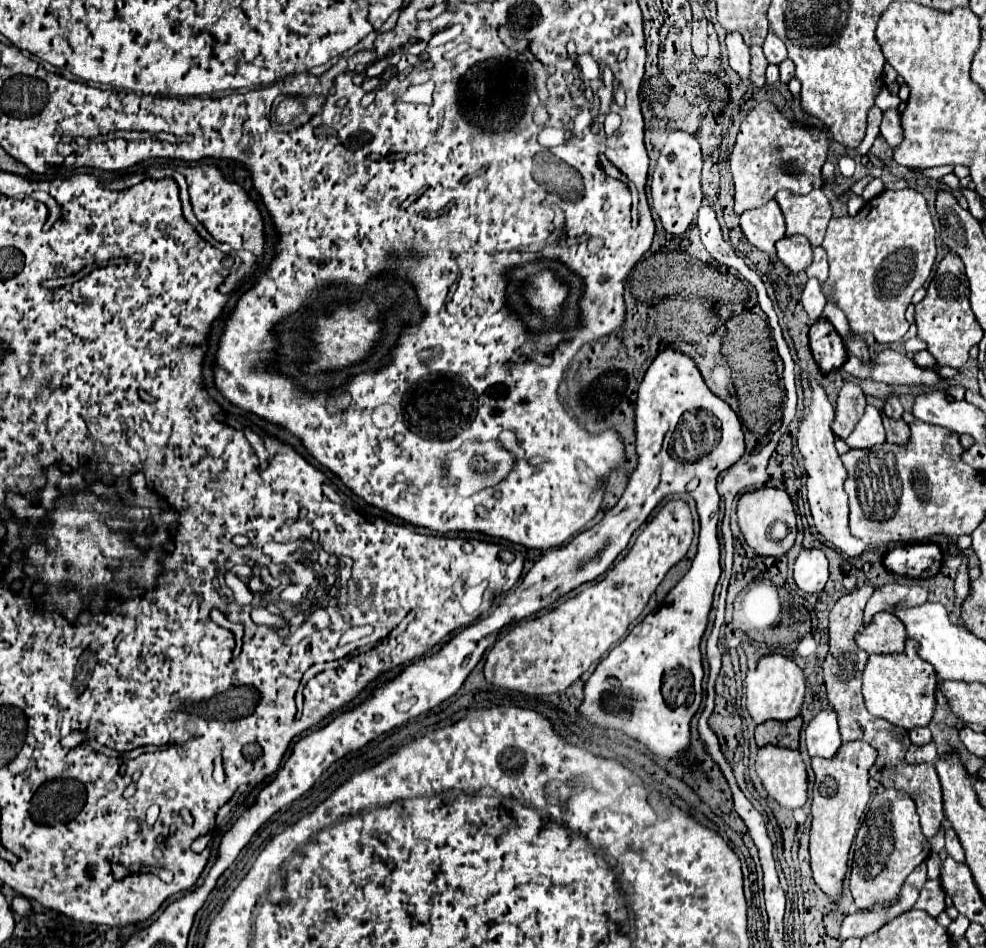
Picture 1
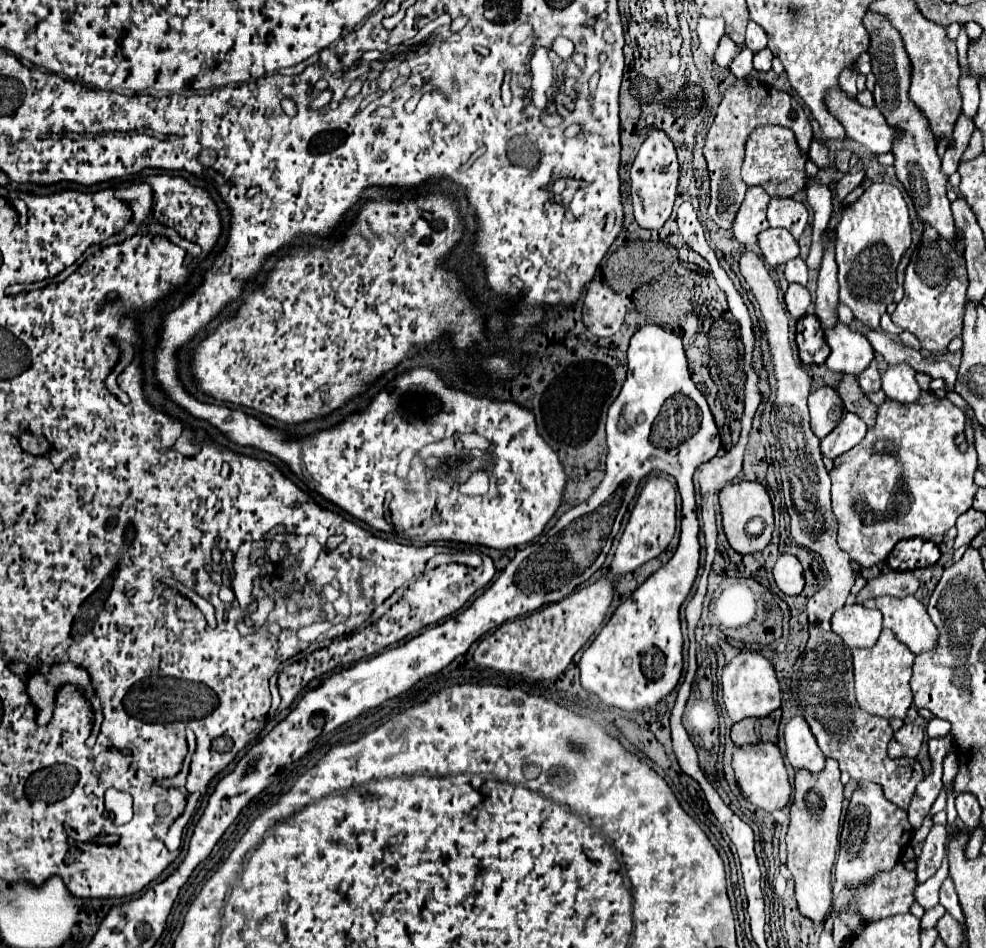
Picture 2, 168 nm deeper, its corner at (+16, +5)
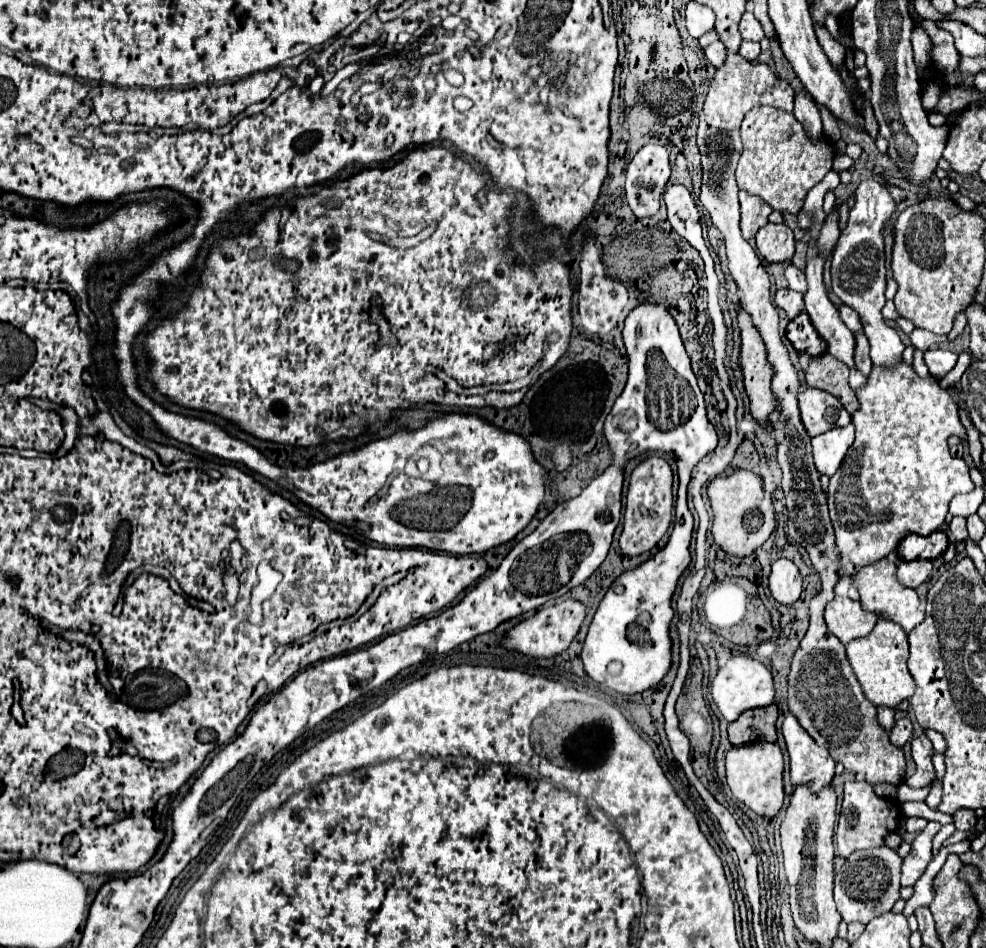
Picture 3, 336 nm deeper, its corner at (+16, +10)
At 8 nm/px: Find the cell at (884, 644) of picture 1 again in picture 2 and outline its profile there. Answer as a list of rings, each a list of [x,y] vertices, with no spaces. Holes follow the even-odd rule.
[[[848,603],[832,615],[832,631],[850,647],[872,647],[882,631],[882,613]]]

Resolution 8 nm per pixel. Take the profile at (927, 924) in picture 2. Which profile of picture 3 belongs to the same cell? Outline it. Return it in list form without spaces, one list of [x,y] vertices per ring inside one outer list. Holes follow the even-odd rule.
[[[968,840],[940,848],[940,852],[938,852],[938,854],[934,856],[934,860],[928,864],[926,872],[924,872],[924,874],[920,876],[920,880],[914,884],[914,894],[906,900],[906,906],[904,906],[904,912],[902,912],[906,918],[910,918],[918,906],[930,906],[932,896],[934,896],[934,890],[932,890],[934,876],[938,874],[938,868],[944,866],[948,854],[952,854],[952,852],[962,854],[962,852],[966,852],[968,848],[970,848],[970,842],[968,842]]]

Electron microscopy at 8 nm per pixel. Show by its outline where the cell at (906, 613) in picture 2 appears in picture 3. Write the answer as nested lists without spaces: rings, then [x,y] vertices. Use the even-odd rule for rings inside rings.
[[[886,556],[884,560],[878,560],[872,566],[864,566],[862,570],[858,570],[858,574],[854,576],[854,586],[858,588],[860,594],[860,604],[864,610],[868,612],[882,612],[888,614],[890,620],[894,620],[896,624],[900,624],[906,632],[910,632],[916,624],[920,624],[920,620],[924,620],[924,610],[920,606],[918,594],[912,588],[904,588],[898,580],[896,580],[896,556]]]

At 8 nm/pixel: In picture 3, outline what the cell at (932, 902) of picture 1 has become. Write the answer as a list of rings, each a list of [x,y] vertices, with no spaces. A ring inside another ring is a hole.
[[[886,846],[872,850],[868,848],[864,852],[854,852],[852,856],[848,856],[848,860],[836,870],[834,880],[834,900],[842,920],[846,924],[868,924],[872,918],[890,912],[894,902],[900,898],[900,866],[902,858],[896,854],[896,850],[890,850]]]

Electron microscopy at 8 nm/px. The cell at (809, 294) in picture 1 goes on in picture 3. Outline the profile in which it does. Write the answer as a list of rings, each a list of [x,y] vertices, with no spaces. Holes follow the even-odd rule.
[[[782,288],[782,290],[776,290],[776,296],[774,296],[776,304],[788,314],[788,318],[792,320],[794,316],[798,316],[802,310],[804,310],[804,300],[802,300],[802,294],[800,292],[794,292],[790,288]]]

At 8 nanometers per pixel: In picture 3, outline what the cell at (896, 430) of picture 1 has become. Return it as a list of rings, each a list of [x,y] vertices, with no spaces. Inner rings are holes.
[[[822,354],[810,360],[806,372],[804,372],[806,386],[820,388],[824,392],[830,392],[834,398],[840,400],[840,404],[852,414],[858,408],[858,400],[854,390],[848,386],[848,366],[840,364],[834,356]]]

